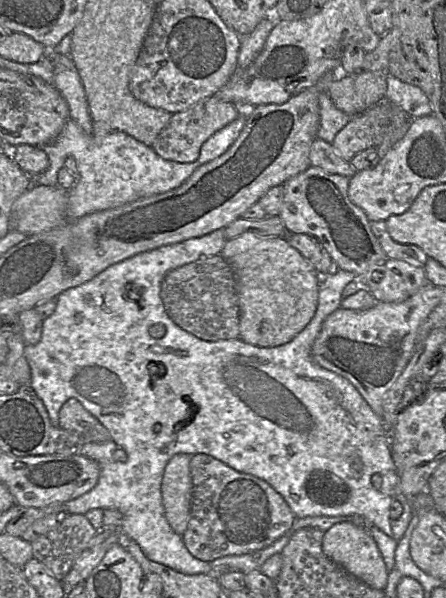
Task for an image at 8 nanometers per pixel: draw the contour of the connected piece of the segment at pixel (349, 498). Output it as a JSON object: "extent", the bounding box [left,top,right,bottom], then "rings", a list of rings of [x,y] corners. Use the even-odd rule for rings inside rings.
{"extent":[25,228,398,575],"rings":[[[220,228],[204,236],[191,238],[179,243],[161,246],[159,248],[136,254],[121,262],[115,263],[99,273],[93,279],[76,287],[69,288],[56,298],[54,313],[43,321],[41,340],[34,345],[26,345],[25,356],[31,368],[30,386],[43,401],[53,426],[59,427],[59,412],[63,404],[70,398],[76,398],[83,407],[96,417],[112,436],[111,441],[96,443],[85,442],[78,453],[95,460],[100,467],[100,475],[96,486],[82,496],[63,504],[67,514],[84,515],[92,510],[118,510],[123,515],[122,528],[126,536],[133,539],[142,549],[145,556],[154,562],[163,564],[171,569],[186,575],[211,574],[211,563],[194,557],[186,548],[182,537],[169,525],[162,504],[161,484],[165,467],[171,458],[177,454],[206,454],[225,463],[232,469],[245,474],[251,474],[266,481],[286,501],[297,518],[316,516],[361,516],[372,525],[392,537],[389,509],[391,502],[397,496],[398,472],[391,456],[390,436],[382,418],[379,417],[364,400],[357,389],[344,377],[329,371],[313,361],[311,350],[326,318],[339,307],[352,310],[367,310],[374,307],[378,301],[368,289],[361,290],[342,300],[342,292],[346,285],[356,280],[354,273],[339,269],[334,274],[318,273],[319,295],[315,315],[308,325],[291,341],[276,347],[259,347],[244,342],[239,337],[206,341],[187,332],[178,326],[168,315],[161,299],[161,284],[164,277],[172,270],[185,264],[192,263],[200,258],[219,255],[226,244],[225,228]],[[122,448],[128,456],[124,463],[115,461],[114,451]],[[379,474],[382,483],[379,489],[373,487],[372,476]]]}

